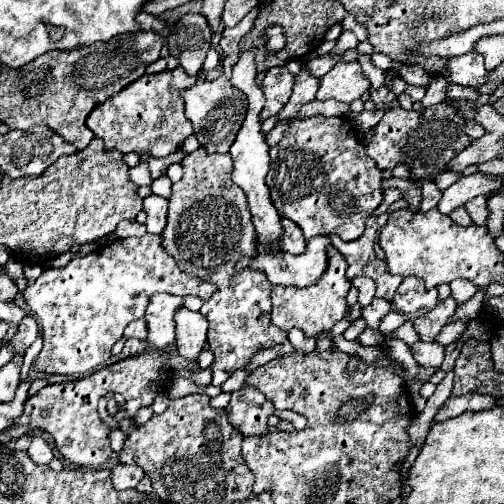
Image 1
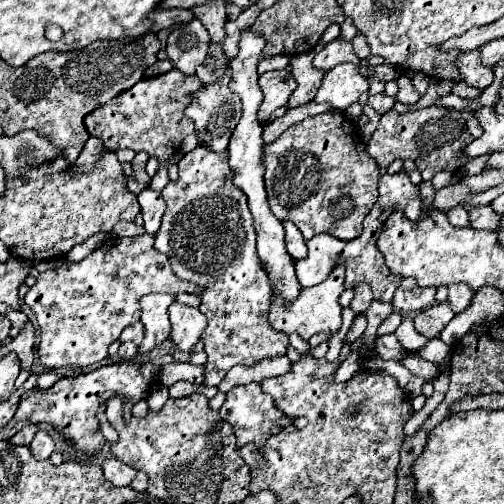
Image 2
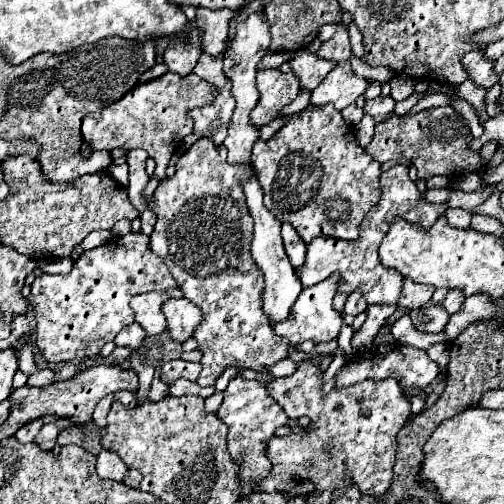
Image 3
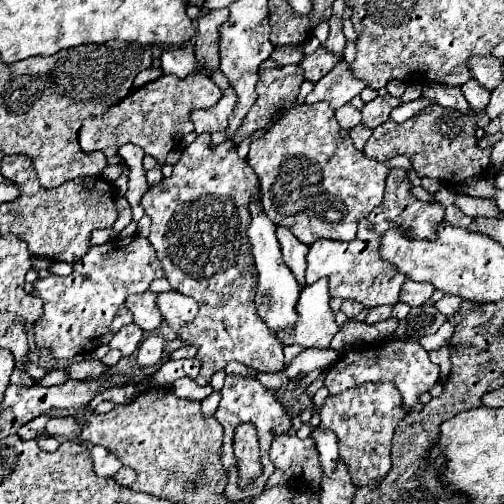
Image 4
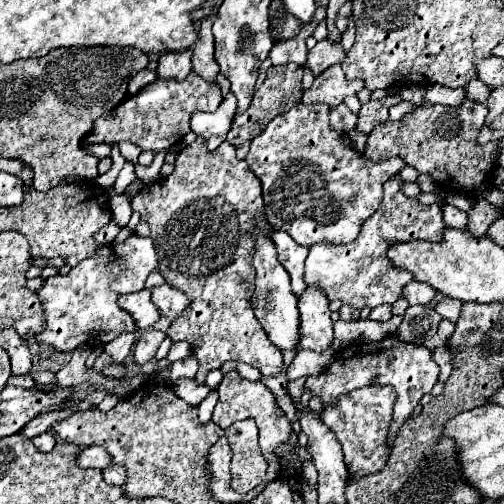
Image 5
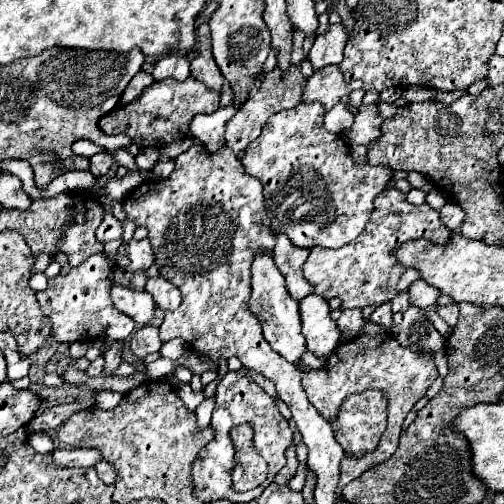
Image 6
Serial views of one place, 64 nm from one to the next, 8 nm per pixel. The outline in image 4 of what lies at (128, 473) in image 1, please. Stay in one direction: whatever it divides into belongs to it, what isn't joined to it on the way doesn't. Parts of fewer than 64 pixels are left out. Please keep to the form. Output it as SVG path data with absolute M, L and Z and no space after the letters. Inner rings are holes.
M94 446L90 450L90 456L92 456L92 462L94 462L94 470L100 474L100 476L114 476L120 468L122 468L122 462L118 460L118 456L102 446Z

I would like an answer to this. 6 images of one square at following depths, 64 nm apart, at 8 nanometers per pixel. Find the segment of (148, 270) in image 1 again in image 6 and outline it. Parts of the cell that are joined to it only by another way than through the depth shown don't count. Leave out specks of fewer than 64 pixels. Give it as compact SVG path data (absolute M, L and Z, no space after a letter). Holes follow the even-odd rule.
M130 240L124 244L124 252L132 252L132 256L124 254L122 260L110 260L106 252L98 252L84 260L80 266L72 268L66 276L58 274L48 280L48 288L38 292L38 302L44 314L50 318L52 326L52 338L60 344L72 344L78 340L90 340L90 338L100 338L100 340L122 340L128 338L134 330L136 324L130 316L124 312L116 310L110 298L110 290L114 286L122 288L132 288L132 274L136 270L148 270L154 262L156 256L152 252L150 242L144 240Z

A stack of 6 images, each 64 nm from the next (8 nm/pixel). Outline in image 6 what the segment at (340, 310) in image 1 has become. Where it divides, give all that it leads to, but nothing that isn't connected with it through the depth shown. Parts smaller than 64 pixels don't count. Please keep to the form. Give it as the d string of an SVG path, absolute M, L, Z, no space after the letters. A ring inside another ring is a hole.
M308 294L300 300L302 332L306 338L306 348L316 356L324 358L338 346L340 332L336 322L330 318L328 300L318 294Z

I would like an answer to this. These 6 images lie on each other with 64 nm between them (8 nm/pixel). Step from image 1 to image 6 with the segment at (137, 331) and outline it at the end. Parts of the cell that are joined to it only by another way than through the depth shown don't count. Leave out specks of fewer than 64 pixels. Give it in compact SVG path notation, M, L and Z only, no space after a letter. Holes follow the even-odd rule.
M120 340L120 342L114 342L110 348L106 348L106 352L104 352L106 366L104 366L102 374L108 374L108 376L110 376L110 374L118 368L118 364L122 362L122 352L124 352L124 346L126 346L126 340Z

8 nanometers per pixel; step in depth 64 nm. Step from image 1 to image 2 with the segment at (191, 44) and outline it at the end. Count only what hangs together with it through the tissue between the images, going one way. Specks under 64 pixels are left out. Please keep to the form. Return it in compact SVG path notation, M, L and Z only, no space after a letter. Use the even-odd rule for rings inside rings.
M192 18L188 24L180 24L172 28L168 36L166 52L168 58L174 62L174 68L190 76L204 62L208 54L208 46L210 46L208 30L202 26L198 18Z

